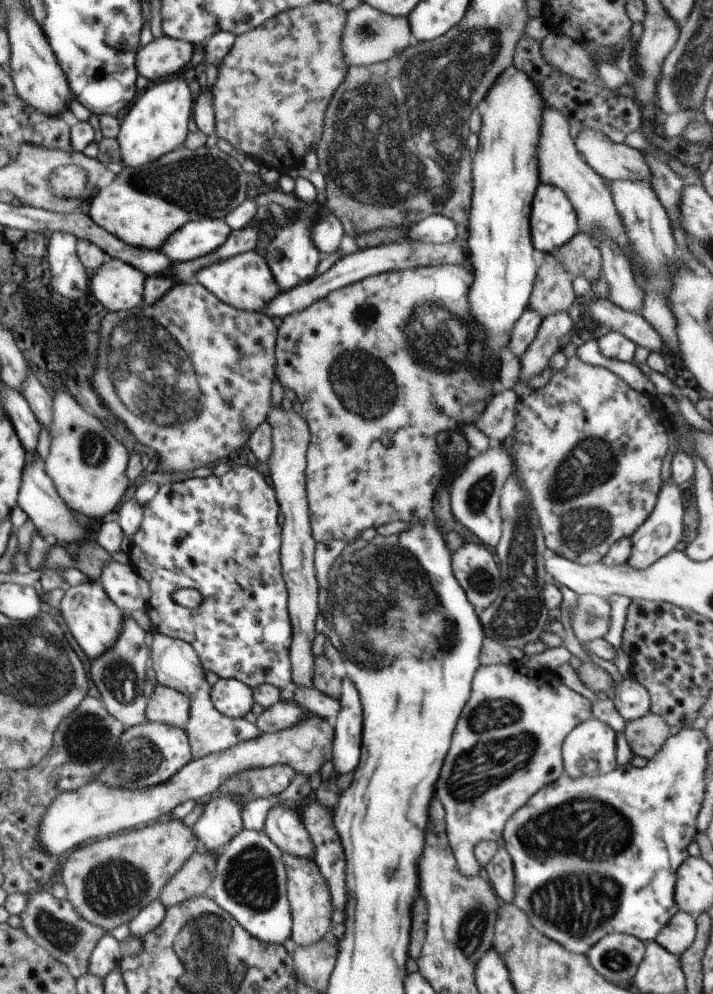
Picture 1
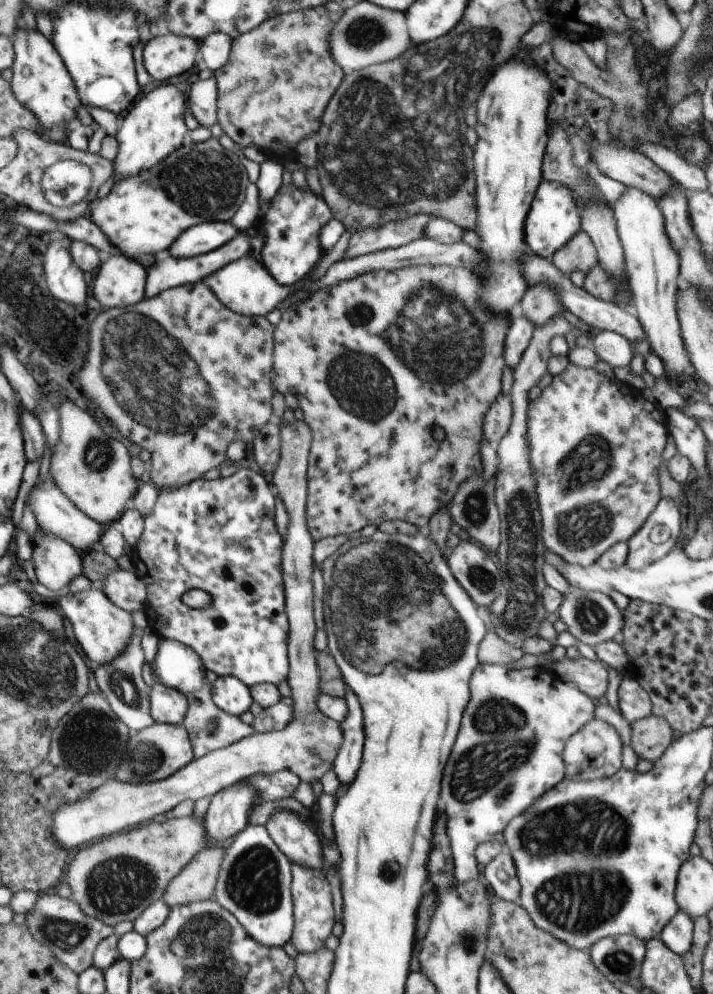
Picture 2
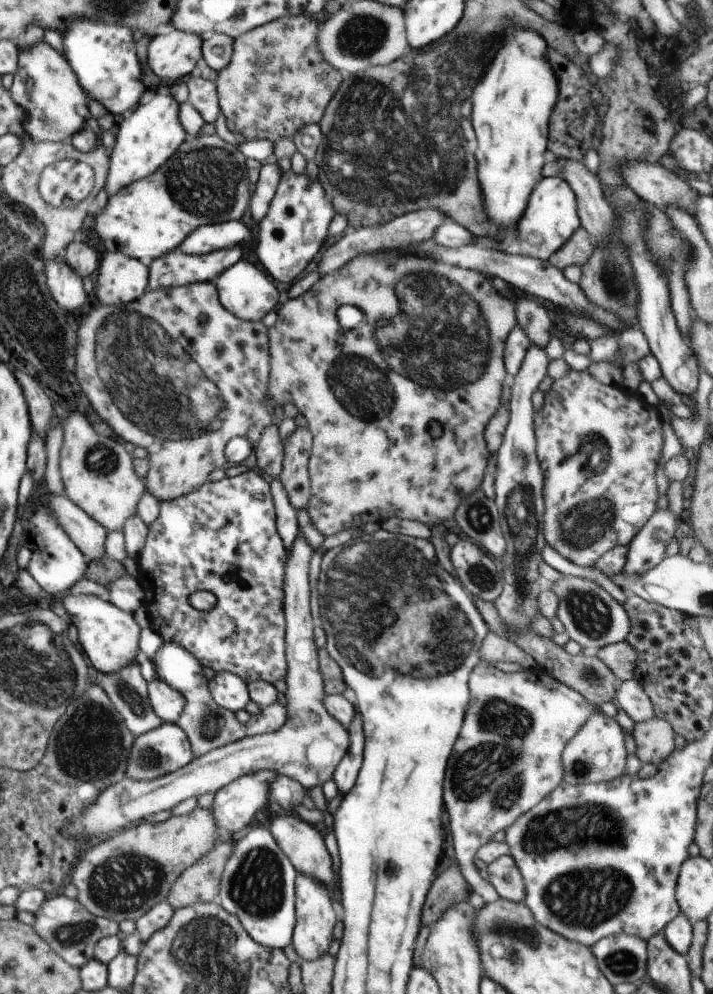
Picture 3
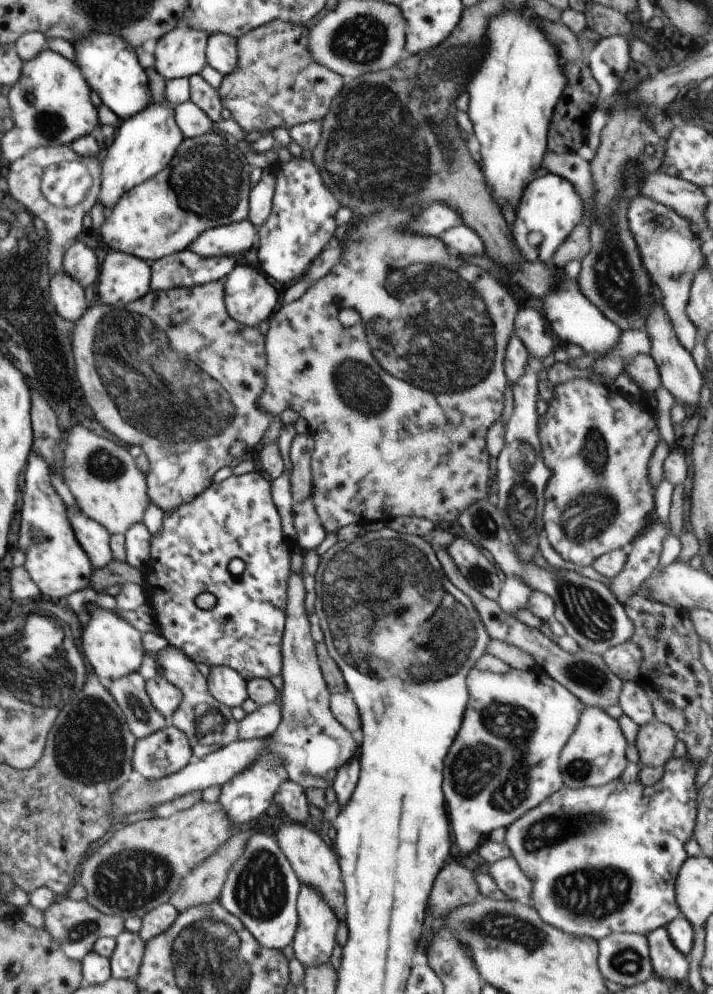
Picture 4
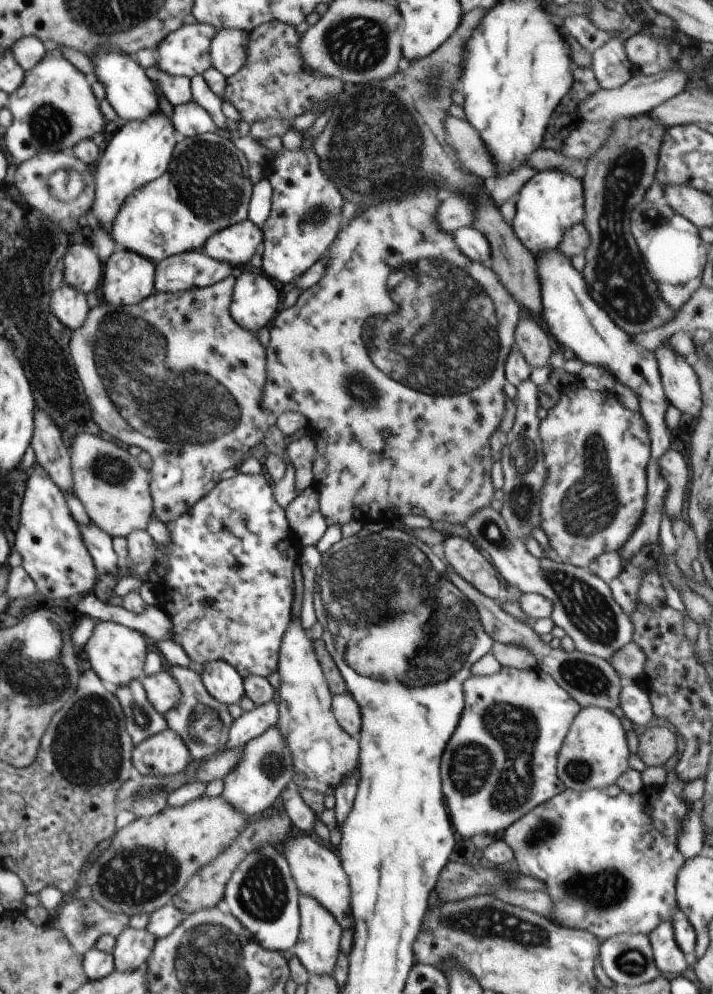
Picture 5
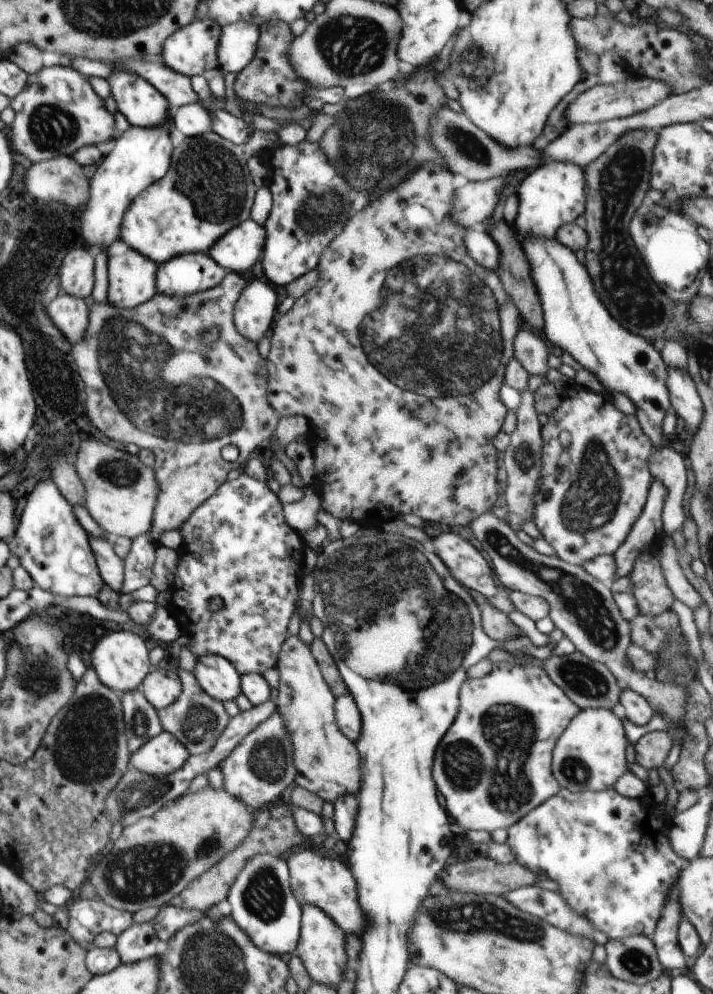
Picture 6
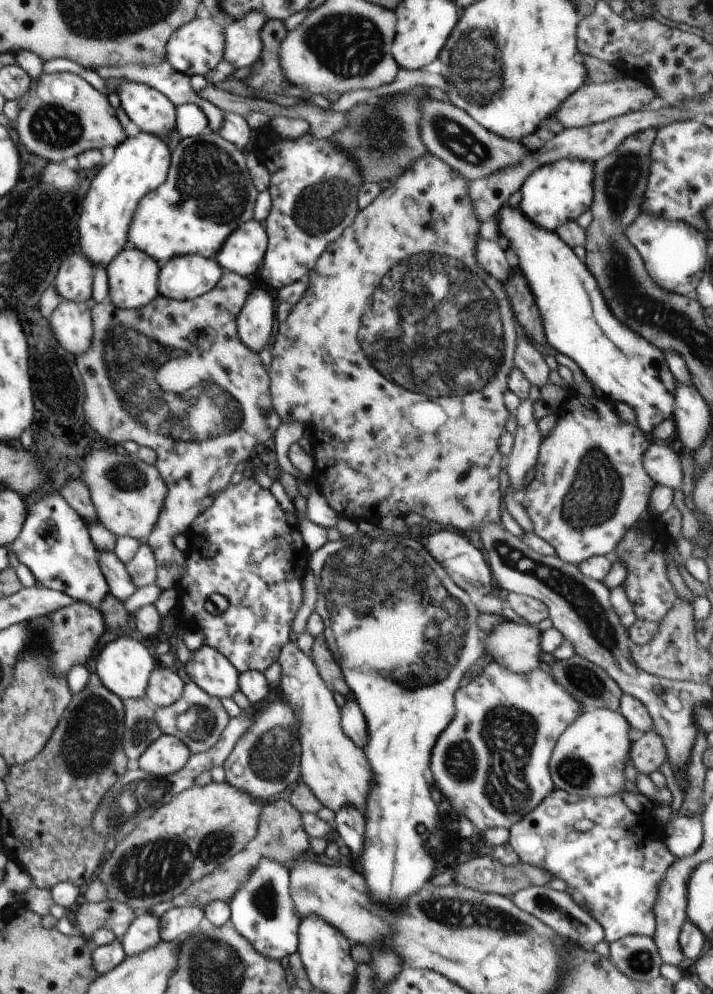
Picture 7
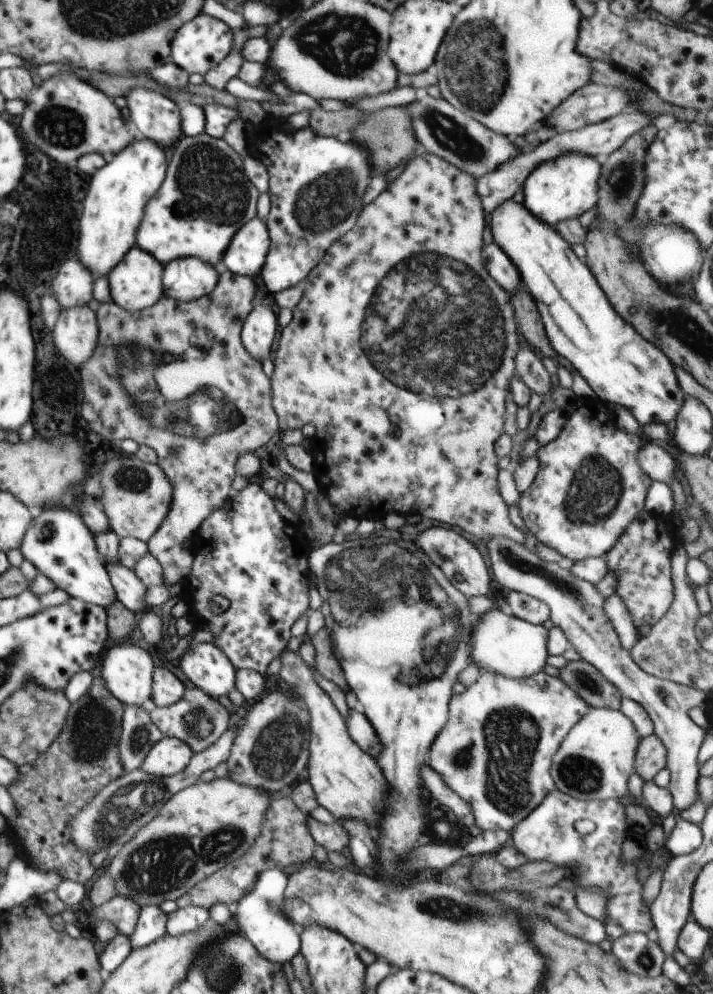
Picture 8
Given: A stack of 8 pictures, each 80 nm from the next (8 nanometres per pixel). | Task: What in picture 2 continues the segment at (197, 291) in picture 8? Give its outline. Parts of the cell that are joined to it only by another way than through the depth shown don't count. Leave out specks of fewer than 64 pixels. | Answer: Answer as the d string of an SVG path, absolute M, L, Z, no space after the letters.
M239 232L229 243L210 251L209 253L188 257L178 258L170 254L158 256L154 263L147 269L147 281L145 284L145 296L150 298L180 285L194 284L203 281L207 276L213 274L227 264L244 257L250 249L250 237L245 232Z

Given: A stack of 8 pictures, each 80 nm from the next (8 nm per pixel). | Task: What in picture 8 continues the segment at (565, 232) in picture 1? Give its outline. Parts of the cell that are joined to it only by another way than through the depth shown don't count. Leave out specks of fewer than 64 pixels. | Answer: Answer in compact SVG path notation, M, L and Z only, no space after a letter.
M562 154L540 164L524 182L524 206L544 224L556 227L558 222L579 219L582 214L596 207L598 202L598 178L601 160L584 154Z

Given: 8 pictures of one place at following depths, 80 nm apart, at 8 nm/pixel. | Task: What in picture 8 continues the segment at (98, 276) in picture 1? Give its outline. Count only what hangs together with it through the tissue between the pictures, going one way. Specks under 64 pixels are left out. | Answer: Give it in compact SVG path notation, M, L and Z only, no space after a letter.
M138 247L130 248L128 254L120 260L120 264L107 275L113 303L118 304L118 307L127 312L139 312L150 308L164 296L163 273L164 265L158 262L152 254L144 252Z

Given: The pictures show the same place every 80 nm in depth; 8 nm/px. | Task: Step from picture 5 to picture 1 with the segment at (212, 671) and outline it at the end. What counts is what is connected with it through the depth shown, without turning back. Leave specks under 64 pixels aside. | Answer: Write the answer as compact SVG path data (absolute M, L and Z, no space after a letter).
M218 679L211 686L211 701L222 714L237 719L254 706L252 689L238 679Z

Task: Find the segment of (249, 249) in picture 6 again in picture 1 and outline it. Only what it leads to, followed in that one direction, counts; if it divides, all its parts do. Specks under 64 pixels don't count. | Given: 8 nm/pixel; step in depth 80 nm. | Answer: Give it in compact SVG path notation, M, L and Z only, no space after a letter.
M224 219L190 221L172 233L160 249L172 262L188 262L220 248L232 232Z

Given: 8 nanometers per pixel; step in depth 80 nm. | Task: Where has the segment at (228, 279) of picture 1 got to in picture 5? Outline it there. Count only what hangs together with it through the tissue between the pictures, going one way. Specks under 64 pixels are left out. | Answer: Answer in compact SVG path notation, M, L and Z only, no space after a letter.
M236 272L230 314L234 322L251 333L268 326L280 304L278 285L266 276Z

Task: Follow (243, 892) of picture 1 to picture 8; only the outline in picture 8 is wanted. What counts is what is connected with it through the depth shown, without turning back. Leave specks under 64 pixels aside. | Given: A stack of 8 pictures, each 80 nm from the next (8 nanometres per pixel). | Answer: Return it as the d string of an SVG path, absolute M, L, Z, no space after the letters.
M271 865L260 872L254 890L242 896L232 907L237 932L245 937L263 958L282 965L291 962L292 958L300 953L301 948L301 927L294 924L290 918L286 918L282 912L286 902L288 879L278 865Z

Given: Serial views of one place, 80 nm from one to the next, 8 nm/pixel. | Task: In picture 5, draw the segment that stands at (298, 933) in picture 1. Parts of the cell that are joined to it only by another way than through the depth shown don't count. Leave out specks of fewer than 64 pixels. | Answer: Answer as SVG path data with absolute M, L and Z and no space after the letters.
M300 896L299 911L301 925L297 943L294 945L294 954L310 974L333 976L334 966L336 966L338 954L340 954L340 937L343 928L314 897Z

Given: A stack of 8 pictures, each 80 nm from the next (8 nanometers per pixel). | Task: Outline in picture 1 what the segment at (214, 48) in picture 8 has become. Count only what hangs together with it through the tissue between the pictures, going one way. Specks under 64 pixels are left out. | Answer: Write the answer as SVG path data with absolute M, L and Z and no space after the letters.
M166 35L155 38L144 48L137 50L137 73L148 78L150 82L180 76L191 67L193 50L194 45L187 40Z

